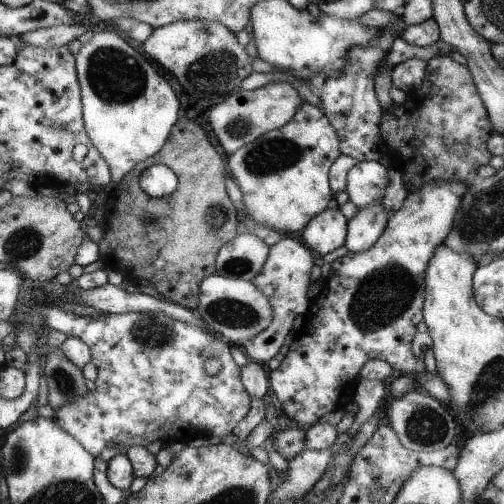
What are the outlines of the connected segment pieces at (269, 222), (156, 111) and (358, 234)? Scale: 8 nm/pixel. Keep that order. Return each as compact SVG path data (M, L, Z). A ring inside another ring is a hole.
M304 103L296 112L294 119L284 124L283 128L260 136L259 139L246 144L230 155L228 164L242 192L244 210L250 216L247 226L264 224L283 235L303 231L316 216L320 215L320 212L328 210L328 203L334 198L331 192L330 170L332 164L335 164L341 155L339 136L330 118L323 113L322 109L308 103Z
M110 28L82 43L75 58L82 86L83 122L87 136L110 166L111 188L122 183L139 163L163 150L174 122L178 122L180 100L144 54Z
M382 201L359 208L356 216L348 222L345 244L348 253L358 254L370 250L386 229L388 220L388 212L384 210Z

